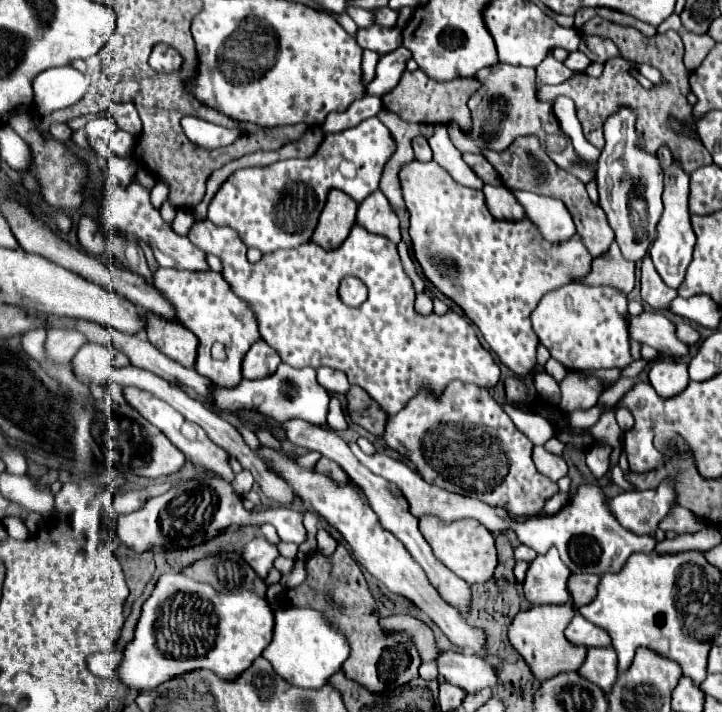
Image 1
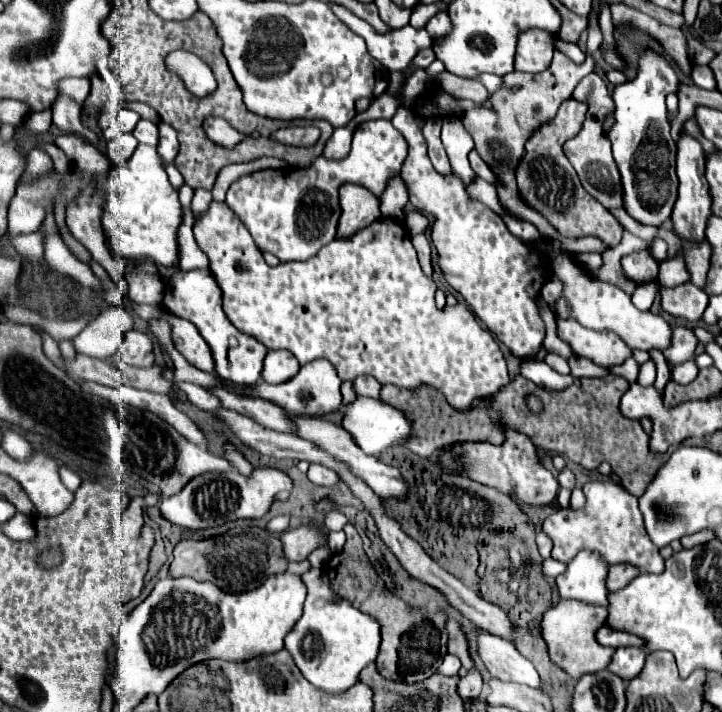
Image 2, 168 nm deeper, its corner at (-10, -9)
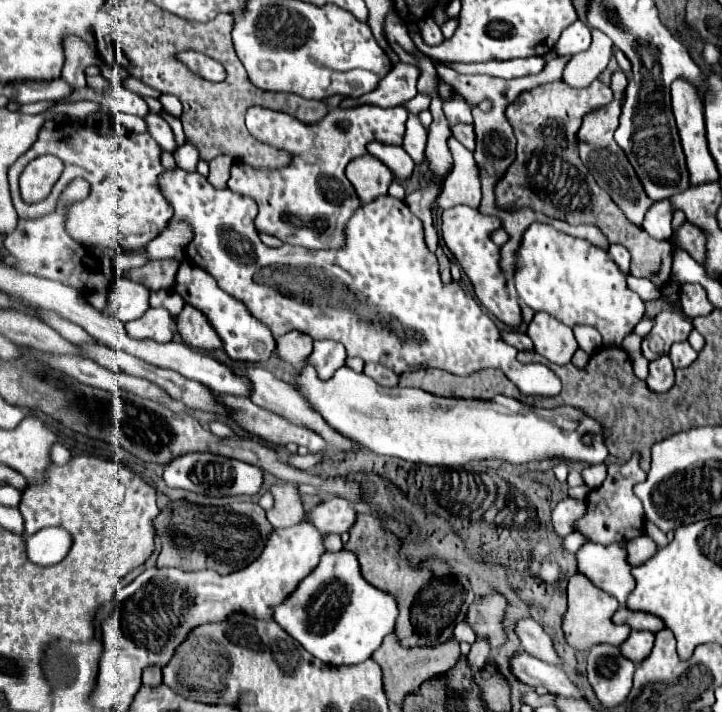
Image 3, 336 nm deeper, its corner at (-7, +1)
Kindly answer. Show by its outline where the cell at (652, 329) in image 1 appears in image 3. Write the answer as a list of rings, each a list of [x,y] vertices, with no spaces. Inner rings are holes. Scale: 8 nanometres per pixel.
[[[533,222],[521,236],[521,244],[515,252],[515,286],[519,298],[535,312],[547,312],[567,326],[579,326],[579,324],[593,326],[601,332],[603,342],[613,346],[621,346],[621,340],[633,332],[635,324],[645,314],[643,300],[633,290],[629,290],[625,274],[611,260],[607,250],[595,246],[589,240],[559,232],[545,222]]]

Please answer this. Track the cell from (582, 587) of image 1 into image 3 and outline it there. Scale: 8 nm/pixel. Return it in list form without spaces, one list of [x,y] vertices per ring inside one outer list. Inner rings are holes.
[[[643,534],[639,538],[633,538],[631,542],[627,542],[627,552],[629,552],[631,566],[639,566],[639,564],[647,562],[649,558],[655,556],[657,550],[659,550],[657,544],[647,534]]]

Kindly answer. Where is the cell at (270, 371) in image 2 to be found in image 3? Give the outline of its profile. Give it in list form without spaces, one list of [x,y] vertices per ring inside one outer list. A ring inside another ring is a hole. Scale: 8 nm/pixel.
[[[291,330],[291,332],[283,334],[281,338],[277,338],[279,356],[295,366],[301,364],[303,360],[307,360],[311,350],[313,350],[313,338],[299,330]]]

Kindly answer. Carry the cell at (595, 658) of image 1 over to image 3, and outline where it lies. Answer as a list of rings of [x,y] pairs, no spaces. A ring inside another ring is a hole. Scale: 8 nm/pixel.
[[[633,630],[631,636],[627,638],[627,642],[621,644],[623,654],[627,654],[627,658],[631,658],[635,664],[639,664],[641,660],[645,660],[651,654],[655,642],[655,634],[647,632],[647,630]]]

